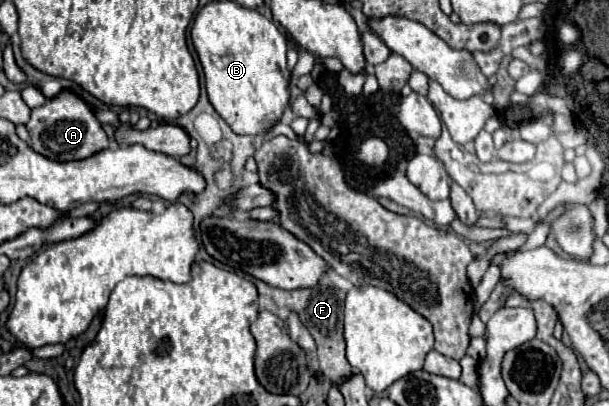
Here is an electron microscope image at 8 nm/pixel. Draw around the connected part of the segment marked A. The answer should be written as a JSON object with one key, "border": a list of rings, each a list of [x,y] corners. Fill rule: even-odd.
{"border":[[[63,91],[61,95],[49,99],[45,105],[33,109],[31,119],[27,123],[27,131],[31,135],[33,151],[51,161],[79,161],[107,149],[107,135],[101,123],[85,105],[85,101],[81,101],[77,95],[69,91]]]}

